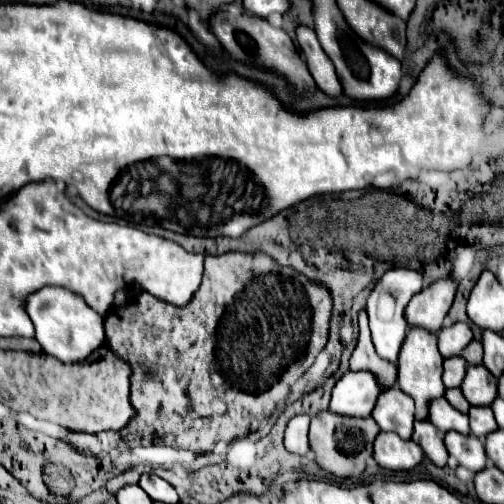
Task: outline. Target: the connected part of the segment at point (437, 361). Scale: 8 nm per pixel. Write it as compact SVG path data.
M411 326L407 332L407 338L401 346L399 352L399 362L397 362L399 374L397 374L397 382L401 386L403 392L407 392L413 400L415 400L415 418L417 420L425 420L427 412L429 412L429 402L443 396L445 388L441 382L441 374L443 374L443 358L437 350L437 334Z

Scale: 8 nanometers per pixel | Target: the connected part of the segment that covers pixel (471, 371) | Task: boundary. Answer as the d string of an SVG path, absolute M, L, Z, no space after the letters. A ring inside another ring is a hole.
M467 366L461 392L471 406L489 406L497 398L497 378L485 366Z

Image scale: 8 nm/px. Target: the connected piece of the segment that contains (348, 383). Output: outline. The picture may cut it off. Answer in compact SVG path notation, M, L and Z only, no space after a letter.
M347 372L333 388L331 410L343 416L371 416L381 392L373 372Z

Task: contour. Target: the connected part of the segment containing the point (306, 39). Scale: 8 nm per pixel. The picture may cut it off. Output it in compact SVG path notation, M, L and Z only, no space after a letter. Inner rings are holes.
M307 26L297 28L297 42L305 56L305 62L309 66L309 72L321 92L327 96L339 96L343 92L343 86L339 84L339 78L335 74L335 66L331 64L331 58L323 52L315 32Z

